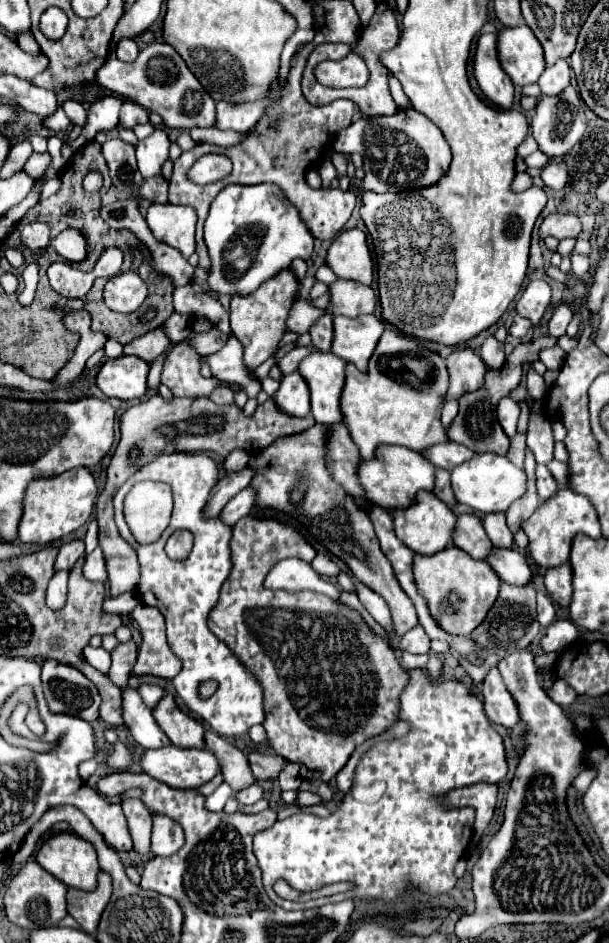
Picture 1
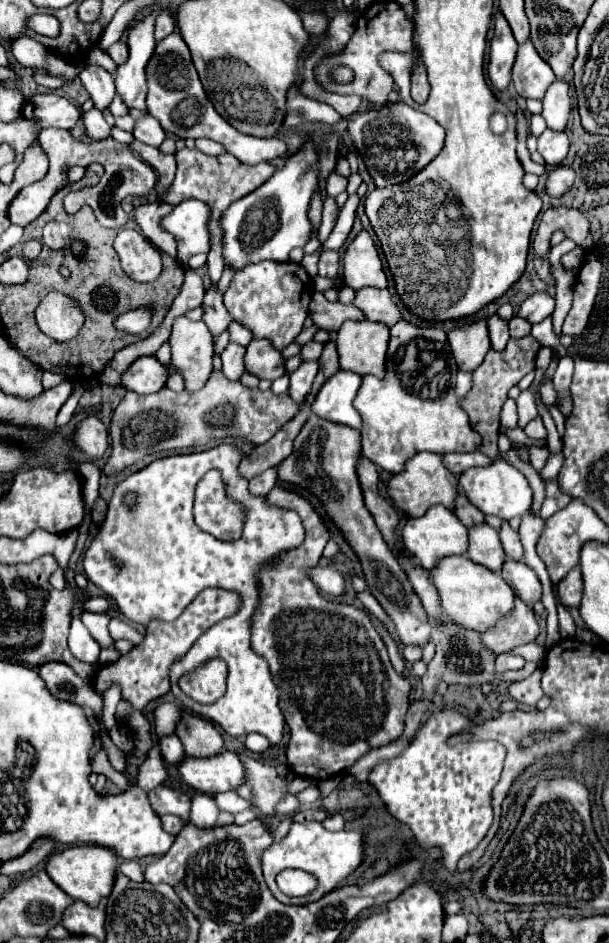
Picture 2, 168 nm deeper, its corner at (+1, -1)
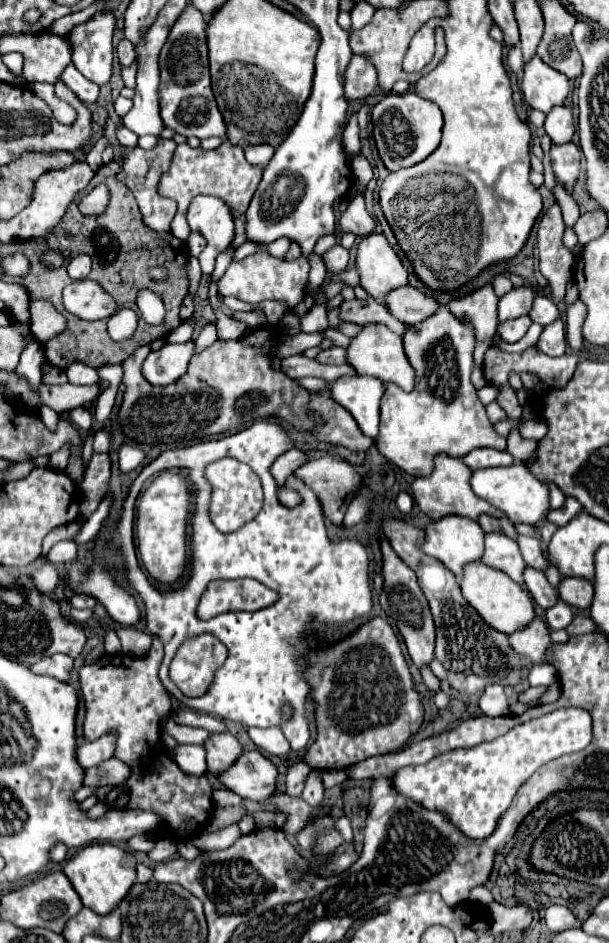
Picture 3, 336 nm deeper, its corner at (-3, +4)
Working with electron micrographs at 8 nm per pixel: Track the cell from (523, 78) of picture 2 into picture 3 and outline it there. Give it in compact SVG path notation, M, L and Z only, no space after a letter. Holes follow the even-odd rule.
M538 55L524 65L522 77L522 95L524 101L542 113L550 113L552 107L564 105L570 93L570 81L560 71L546 67Z

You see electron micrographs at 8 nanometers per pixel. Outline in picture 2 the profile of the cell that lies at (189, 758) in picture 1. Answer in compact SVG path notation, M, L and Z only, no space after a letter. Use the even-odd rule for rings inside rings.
M220 752L210 758L184 758L176 764L184 784L198 792L218 794L234 790L244 780L244 768L234 752Z

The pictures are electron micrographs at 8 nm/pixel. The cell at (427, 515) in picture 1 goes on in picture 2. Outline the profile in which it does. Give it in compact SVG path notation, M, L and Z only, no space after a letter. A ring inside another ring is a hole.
M432 506L424 516L418 518L408 518L406 526L402 530L404 544L410 548L410 554L426 568L430 570L438 558L442 556L452 556L452 554L464 554L466 552L466 526L454 516L452 510L446 506Z

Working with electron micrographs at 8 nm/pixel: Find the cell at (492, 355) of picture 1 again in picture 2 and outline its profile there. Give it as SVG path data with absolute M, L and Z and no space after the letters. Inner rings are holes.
M492 316L488 320L488 332L490 332L490 344L492 344L492 350L496 352L502 352L510 340L510 334L508 334L508 322L500 320L498 316Z

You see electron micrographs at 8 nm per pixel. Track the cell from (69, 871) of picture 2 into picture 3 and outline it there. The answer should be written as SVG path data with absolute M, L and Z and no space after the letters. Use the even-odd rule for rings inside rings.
M100 843L80 849L62 869L66 877L70 877L76 893L80 895L84 907L96 911L98 915L108 915L114 911L120 901L128 895L132 885L136 883L136 859L132 853L124 851L112 843Z

